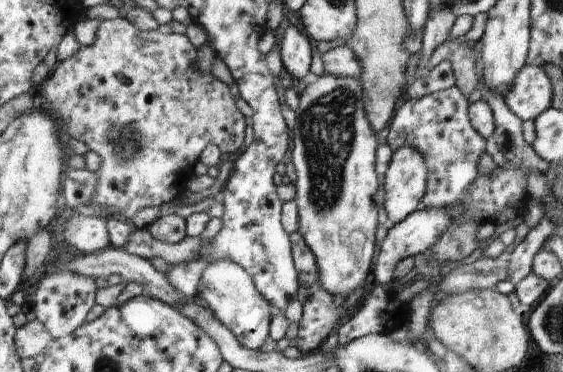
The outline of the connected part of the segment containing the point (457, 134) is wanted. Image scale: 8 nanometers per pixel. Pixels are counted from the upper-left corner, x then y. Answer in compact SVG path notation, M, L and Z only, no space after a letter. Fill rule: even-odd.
M456 86L447 90L430 92L419 101L405 99L399 112L394 116L391 128L383 136L393 152L403 147L414 148L425 157L426 167L429 169L429 181L426 183L426 194L421 204L425 210L447 210L457 206L468 197L472 186L479 177L480 158L487 153L487 141L473 127L469 117L469 108L468 97L463 95L463 91Z

